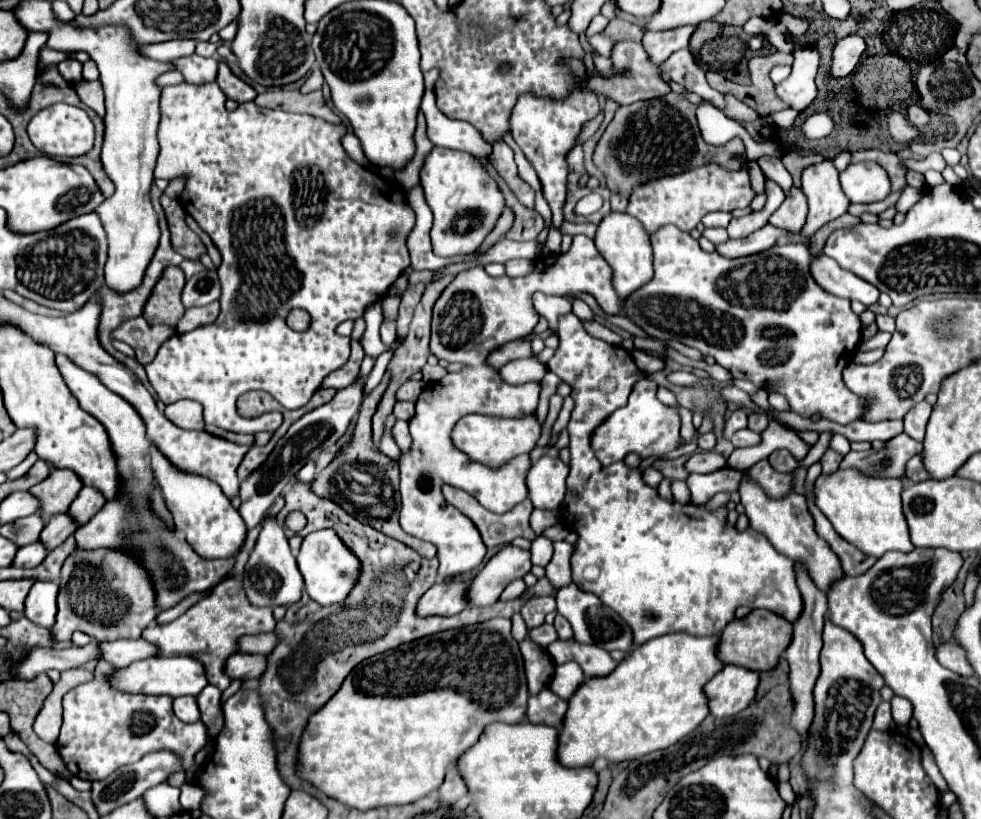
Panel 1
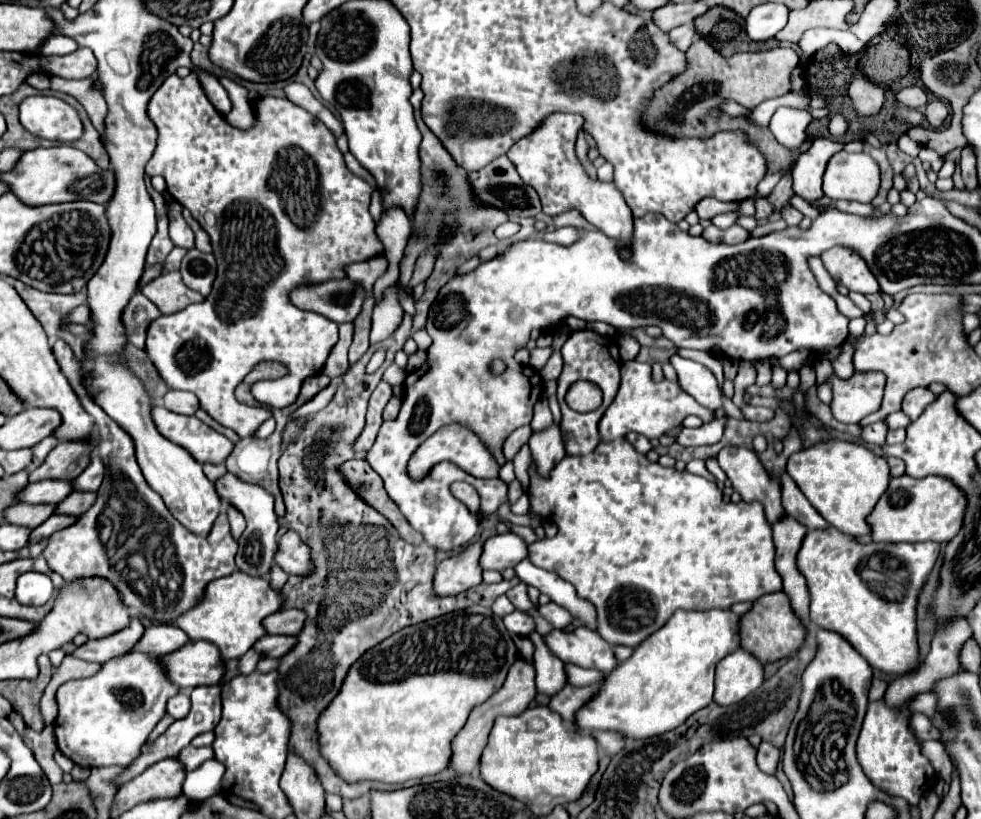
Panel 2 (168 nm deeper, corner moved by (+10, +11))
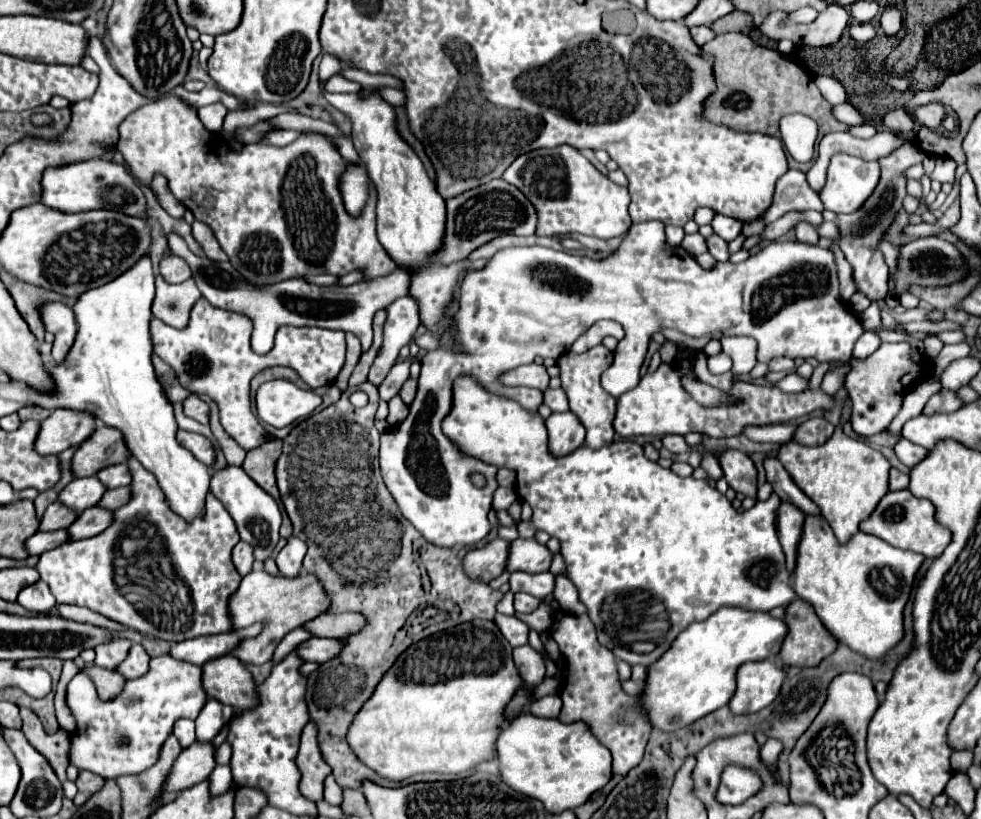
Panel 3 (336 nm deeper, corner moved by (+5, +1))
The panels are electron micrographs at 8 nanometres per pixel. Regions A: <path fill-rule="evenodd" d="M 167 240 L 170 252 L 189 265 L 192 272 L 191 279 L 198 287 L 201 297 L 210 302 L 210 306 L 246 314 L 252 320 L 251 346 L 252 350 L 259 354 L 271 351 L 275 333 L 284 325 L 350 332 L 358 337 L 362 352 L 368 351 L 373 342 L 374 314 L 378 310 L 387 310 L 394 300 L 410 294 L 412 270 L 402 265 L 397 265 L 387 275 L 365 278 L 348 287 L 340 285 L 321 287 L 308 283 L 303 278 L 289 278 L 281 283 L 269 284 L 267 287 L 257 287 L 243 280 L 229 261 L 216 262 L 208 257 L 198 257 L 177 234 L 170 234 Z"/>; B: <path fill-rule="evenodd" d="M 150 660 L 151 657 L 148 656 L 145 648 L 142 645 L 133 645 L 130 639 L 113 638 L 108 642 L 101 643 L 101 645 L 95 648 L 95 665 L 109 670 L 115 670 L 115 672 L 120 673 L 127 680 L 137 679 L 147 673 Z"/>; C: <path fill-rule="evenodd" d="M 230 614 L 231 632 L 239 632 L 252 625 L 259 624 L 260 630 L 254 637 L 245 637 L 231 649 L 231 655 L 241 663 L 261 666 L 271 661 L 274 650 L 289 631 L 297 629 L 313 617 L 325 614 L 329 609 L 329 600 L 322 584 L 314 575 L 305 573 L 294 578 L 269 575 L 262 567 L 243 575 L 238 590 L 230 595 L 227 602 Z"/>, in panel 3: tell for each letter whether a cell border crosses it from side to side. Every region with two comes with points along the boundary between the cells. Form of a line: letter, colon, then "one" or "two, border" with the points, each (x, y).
A: one
B: two, border (132, 644), (124, 658), (114, 667), (115, 669)
C: one

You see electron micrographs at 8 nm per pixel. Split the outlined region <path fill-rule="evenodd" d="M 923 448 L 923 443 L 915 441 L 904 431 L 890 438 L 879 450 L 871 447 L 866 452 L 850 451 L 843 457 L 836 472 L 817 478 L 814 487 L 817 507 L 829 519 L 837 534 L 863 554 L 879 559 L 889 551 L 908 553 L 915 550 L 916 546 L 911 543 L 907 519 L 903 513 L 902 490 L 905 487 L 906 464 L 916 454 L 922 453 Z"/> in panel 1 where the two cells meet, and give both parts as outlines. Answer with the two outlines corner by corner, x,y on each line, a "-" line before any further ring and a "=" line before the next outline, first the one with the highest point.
904,431
902,434
895,435
895,437
890,438
887,443
879,450
870,448
870,450
864,451
850,451
841,460
839,469
854,469
859,471
860,474
867,475
869,478
895,478
905,481
906,477
906,464
914,458
916,454
923,452
923,443
915,441
914,438
908,436
=
838,469
817,478
814,487
816,505
831,522
833,529
865,555
879,559
889,551
908,553
915,550
904,517
902,490
905,481
895,478
869,478
854,469

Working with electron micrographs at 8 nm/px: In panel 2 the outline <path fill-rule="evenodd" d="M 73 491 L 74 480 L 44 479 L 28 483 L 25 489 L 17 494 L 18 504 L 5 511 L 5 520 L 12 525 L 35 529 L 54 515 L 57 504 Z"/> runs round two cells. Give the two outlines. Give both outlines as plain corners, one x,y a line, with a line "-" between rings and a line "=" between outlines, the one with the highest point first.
44,479
28,483
23,491
17,494
20,503
61,503
74,491
74,480
=
20,503
12,505
5,511
4,517
7,523
21,525
35,529
39,527
51,515
55,514
56,503

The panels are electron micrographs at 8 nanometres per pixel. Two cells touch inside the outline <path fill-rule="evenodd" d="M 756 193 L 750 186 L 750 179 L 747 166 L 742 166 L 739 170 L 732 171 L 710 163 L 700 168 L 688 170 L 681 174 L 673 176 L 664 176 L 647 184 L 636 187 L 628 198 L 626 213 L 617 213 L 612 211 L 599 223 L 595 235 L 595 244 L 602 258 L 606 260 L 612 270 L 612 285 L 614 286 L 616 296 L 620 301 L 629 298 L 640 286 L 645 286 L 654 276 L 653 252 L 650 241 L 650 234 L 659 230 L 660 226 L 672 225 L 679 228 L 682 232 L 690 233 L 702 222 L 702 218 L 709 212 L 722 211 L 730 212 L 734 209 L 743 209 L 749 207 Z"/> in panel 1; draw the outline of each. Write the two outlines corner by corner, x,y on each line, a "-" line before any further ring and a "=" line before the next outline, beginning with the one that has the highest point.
710,163
636,187
628,198
626,213
634,216
647,234
654,234
660,226
665,225
672,225
682,232
690,233
709,212
730,212
737,208
747,208
755,195
750,186
747,166
732,171
=
612,211
599,223
595,235
595,244
602,258
612,270
612,285
620,301
629,298
640,286
645,286
654,276
653,252
650,234
647,234
642,224
627,213

